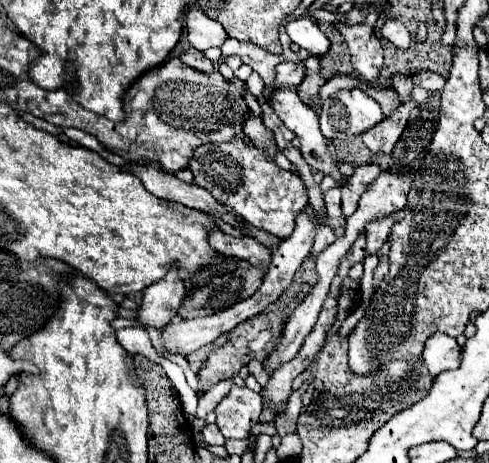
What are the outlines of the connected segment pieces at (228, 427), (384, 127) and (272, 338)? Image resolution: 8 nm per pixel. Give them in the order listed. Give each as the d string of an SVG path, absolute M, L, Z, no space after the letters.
M236 387L216 407L216 425L226 439L246 439L258 423L262 411L260 397L248 387Z
M406 101L406 103L400 103L392 113L390 117L384 117L382 123L378 123L378 127L372 127L370 131L364 131L362 133L362 141L364 145L372 151L372 153L390 153L398 141L398 137L402 135L406 123L408 123L408 117L410 117L410 111L418 107L416 101Z
M278 313L258 315L258 317L252 317L252 319L248 319L248 321L240 323L240 325L236 325L236 327L230 331L228 341L226 341L222 347L214 349L214 351L208 355L208 359L206 359L206 363L202 365L202 369L198 371L198 385L202 387L202 393L206 393L208 389L212 389L218 381L238 375L240 367L248 365L248 361L252 361L254 357L256 357L258 361L266 359L266 357L274 351L280 333L282 333L282 319L280 319Z

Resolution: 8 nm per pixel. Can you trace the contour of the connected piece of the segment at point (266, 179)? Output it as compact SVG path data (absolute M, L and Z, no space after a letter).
M232 139L222 145L202 145L194 151L190 171L194 173L196 185L208 189L216 201L228 205L244 221L278 239L288 239L292 235L294 217L308 203L302 179L294 171L284 171L268 161L250 141Z

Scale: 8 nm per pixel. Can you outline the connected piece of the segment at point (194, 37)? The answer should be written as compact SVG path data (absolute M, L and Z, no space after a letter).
M194 9L186 15L186 29L188 29L188 41L198 51L220 47L228 37L224 27L218 21L206 17L200 9Z

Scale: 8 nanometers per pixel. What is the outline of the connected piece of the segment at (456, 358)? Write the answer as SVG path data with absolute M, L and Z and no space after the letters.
M434 333L426 341L426 347L424 347L424 353L422 353L430 375L436 377L442 371L456 369L458 363L460 363L460 351L462 351L462 347L458 345L458 341L454 337Z

